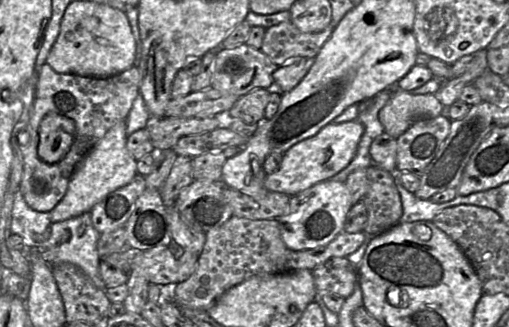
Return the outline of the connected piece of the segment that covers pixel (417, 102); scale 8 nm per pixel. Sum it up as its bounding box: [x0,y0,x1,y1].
[379,88,445,139]

